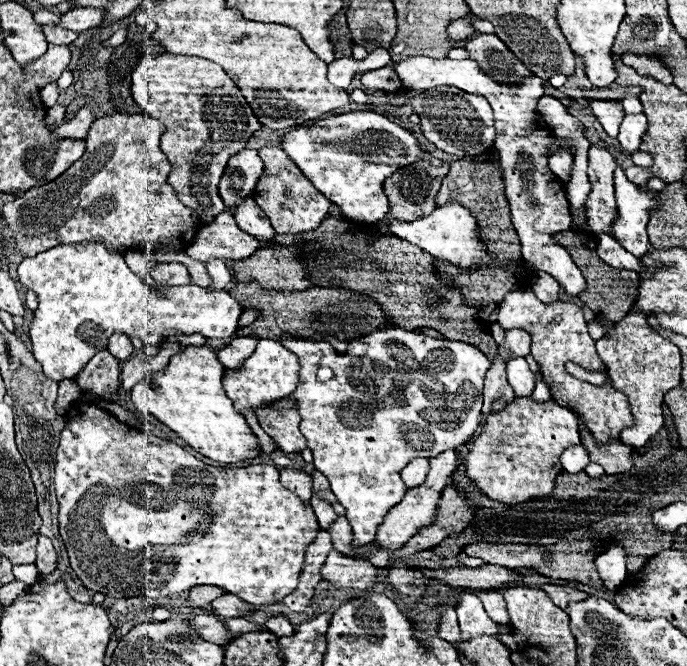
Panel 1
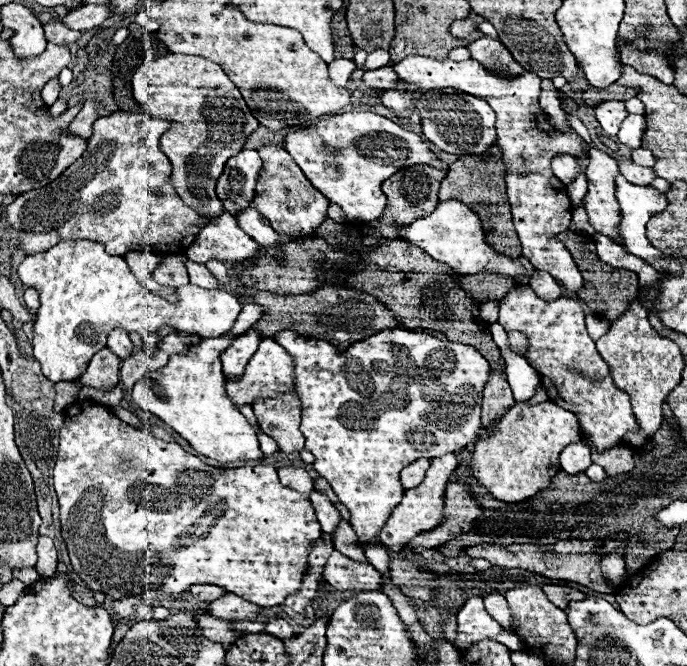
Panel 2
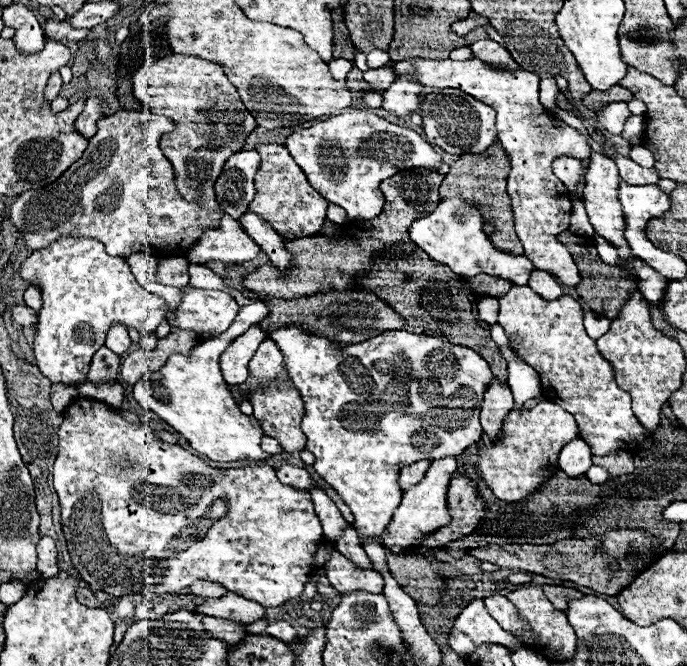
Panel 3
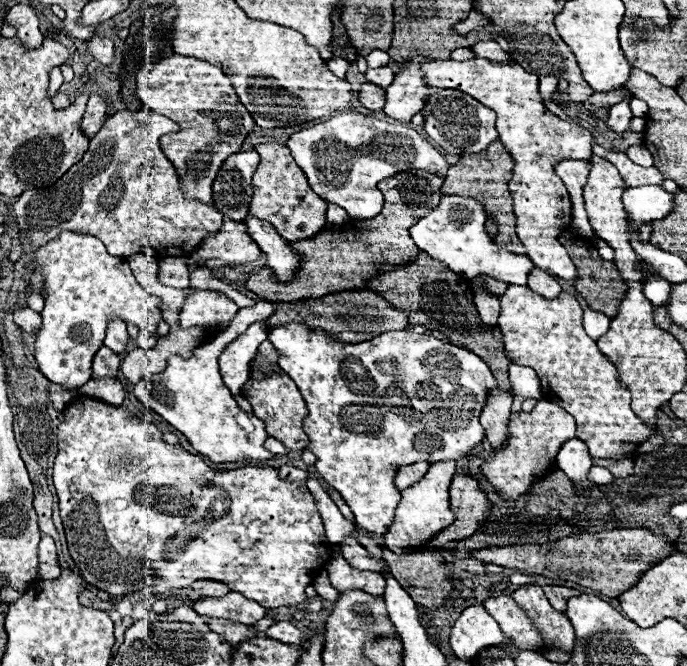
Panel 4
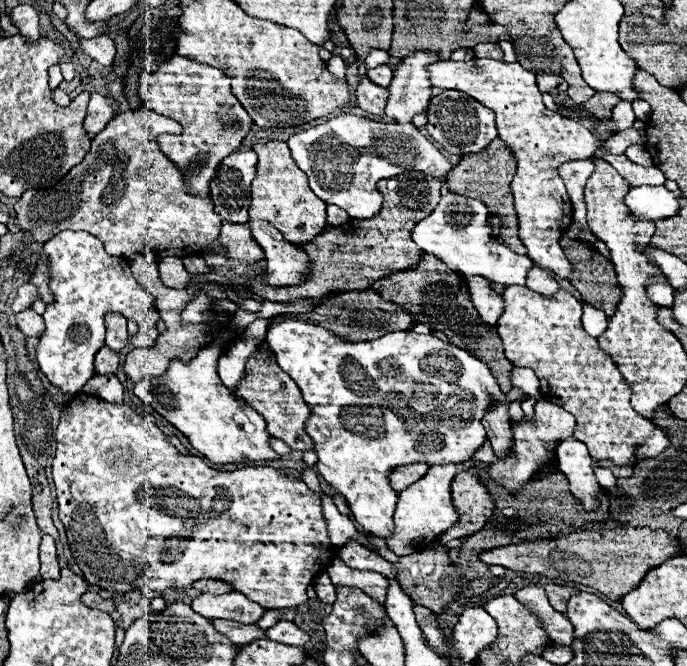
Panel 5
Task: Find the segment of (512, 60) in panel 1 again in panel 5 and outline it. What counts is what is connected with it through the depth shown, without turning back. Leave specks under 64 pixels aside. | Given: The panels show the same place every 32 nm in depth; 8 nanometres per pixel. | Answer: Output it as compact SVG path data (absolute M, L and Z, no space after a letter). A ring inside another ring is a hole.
M478 44L474 46L476 58L492 58L492 60L502 60L502 50L498 44Z

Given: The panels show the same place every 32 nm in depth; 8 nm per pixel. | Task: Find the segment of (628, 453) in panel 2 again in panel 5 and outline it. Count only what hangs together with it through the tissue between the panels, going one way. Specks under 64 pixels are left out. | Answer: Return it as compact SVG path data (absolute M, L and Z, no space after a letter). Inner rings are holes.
M598 460L596 464L604 466L604 468L610 468L616 478L628 478L628 476L632 476L632 468L630 466L614 466L612 462L606 462L606 460Z

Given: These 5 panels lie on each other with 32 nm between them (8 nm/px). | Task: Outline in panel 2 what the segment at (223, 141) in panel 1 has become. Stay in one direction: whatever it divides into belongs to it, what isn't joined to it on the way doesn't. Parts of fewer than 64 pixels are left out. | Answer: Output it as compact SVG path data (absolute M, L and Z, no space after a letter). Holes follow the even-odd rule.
M168 54L146 60L132 78L132 90L134 98L150 114L166 118L172 124L162 136L160 148L172 162L172 184L180 198L208 216L224 212L216 198L216 180L220 178L228 156L240 152L246 138L260 126L238 88L218 64L206 58Z

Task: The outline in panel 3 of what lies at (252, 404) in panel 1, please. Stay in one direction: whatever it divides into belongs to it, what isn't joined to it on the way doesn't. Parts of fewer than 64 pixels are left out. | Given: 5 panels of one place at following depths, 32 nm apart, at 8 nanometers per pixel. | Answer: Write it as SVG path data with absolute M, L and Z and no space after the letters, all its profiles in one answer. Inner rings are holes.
M264 340L248 364L248 380L236 392L232 392L232 396L236 400L248 400L258 384L270 382L274 378L288 378L282 360L282 352L276 348L276 344L272 344L272 340Z

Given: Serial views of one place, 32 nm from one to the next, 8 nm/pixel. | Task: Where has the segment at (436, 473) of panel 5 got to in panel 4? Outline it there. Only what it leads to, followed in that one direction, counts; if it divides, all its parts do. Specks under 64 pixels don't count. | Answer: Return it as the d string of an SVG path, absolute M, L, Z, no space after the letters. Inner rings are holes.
M456 462L430 464L430 470L426 472L426 476L420 482L416 482L414 486L400 492L402 500L396 508L392 526L390 526L388 534L384 536L386 548L390 548L396 554L424 550L428 540L432 540L438 532L442 532L444 528L448 528L454 522L454 512L450 508L450 494L448 494L454 474L456 474Z

